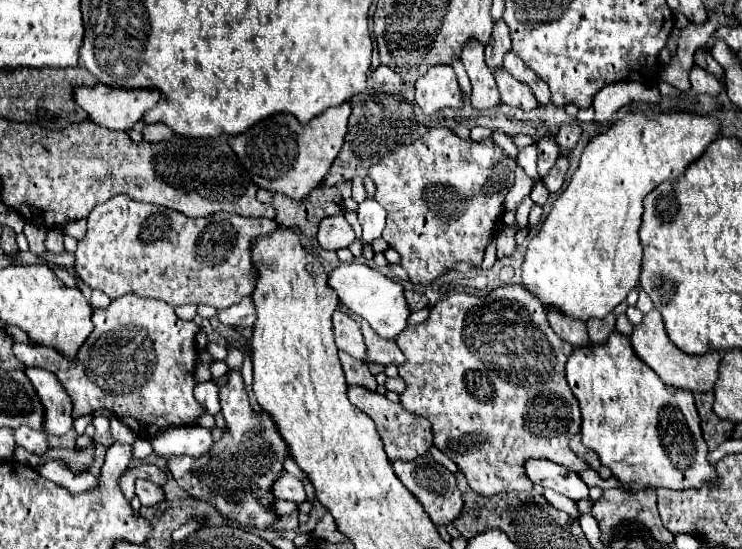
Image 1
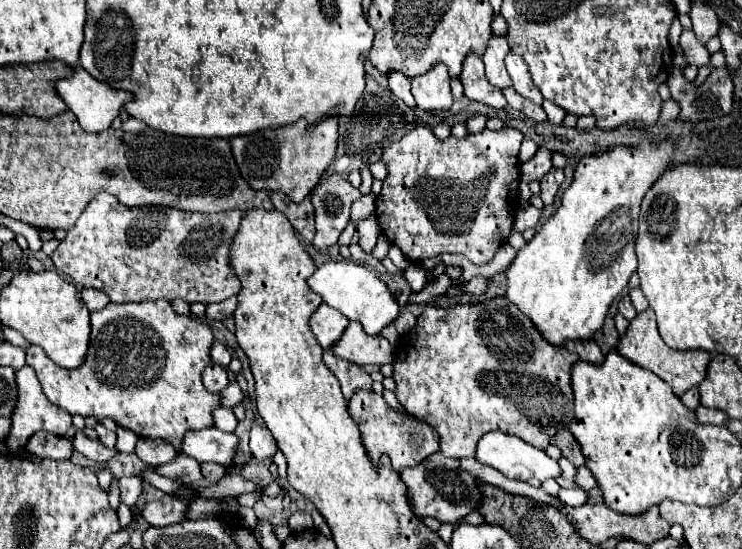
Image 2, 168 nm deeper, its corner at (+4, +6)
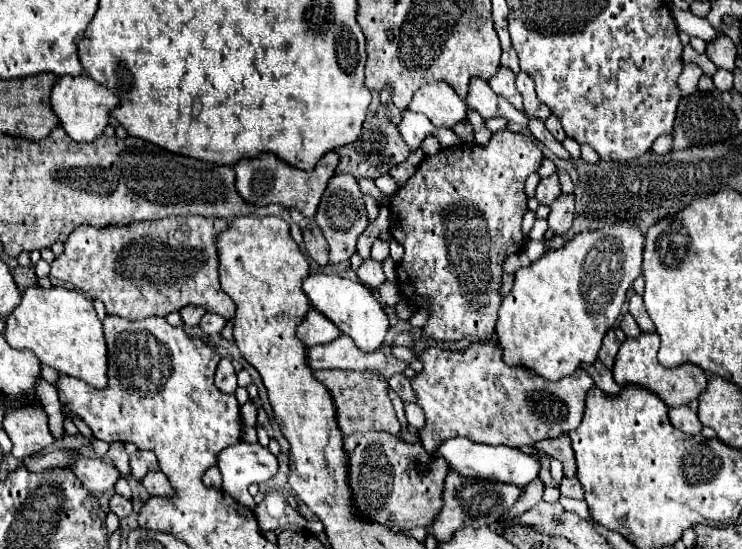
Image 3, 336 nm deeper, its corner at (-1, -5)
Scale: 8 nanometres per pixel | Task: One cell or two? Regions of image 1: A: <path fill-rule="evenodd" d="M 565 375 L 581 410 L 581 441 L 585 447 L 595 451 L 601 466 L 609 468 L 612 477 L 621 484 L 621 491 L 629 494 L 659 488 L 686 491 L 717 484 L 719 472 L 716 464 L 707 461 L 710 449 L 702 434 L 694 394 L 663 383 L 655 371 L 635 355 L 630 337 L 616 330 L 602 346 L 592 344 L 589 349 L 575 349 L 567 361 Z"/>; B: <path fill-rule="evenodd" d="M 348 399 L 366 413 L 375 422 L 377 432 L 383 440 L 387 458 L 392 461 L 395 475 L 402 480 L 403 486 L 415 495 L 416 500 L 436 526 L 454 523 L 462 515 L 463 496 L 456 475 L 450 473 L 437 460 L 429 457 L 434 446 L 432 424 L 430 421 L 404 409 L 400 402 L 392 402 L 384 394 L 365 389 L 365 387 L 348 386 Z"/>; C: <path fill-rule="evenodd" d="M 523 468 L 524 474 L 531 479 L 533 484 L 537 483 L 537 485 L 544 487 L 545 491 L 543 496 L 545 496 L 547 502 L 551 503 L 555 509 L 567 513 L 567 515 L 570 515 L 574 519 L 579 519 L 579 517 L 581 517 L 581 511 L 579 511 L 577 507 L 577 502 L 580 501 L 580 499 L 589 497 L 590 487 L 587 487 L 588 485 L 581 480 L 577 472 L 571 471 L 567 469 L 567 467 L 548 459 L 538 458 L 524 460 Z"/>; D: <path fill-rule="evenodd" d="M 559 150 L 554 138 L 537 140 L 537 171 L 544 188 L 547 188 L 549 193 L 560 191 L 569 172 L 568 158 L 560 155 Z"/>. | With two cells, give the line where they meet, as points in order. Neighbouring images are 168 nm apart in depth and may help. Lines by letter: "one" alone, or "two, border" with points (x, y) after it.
A: one
B: two, border (428, 456), (422, 455), (412, 461), (392, 462)
C: two, border (545, 490), (554, 490), (576, 502)
D: two, border (560, 155), (548, 173), (541, 179)

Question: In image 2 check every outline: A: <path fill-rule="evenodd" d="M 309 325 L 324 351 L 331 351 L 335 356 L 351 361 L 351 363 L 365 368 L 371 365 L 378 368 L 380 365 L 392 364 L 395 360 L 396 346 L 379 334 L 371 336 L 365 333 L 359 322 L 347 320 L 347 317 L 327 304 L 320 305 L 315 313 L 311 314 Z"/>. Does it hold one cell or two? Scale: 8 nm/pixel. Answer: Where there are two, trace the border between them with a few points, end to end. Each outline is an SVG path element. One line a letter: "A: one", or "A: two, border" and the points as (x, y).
A: two, border (350, 321), (342, 335), (330, 348), (331, 350)

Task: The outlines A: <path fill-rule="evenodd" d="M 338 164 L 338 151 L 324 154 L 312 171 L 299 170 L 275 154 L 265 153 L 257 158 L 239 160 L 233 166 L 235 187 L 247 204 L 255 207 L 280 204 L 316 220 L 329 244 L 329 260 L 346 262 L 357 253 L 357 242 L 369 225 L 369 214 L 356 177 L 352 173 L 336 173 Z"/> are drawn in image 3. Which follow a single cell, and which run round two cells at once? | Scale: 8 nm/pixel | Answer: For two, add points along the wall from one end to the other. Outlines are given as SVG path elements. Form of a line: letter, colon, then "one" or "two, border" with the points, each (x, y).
A: two, border (335, 172), (321, 194), (314, 218)

